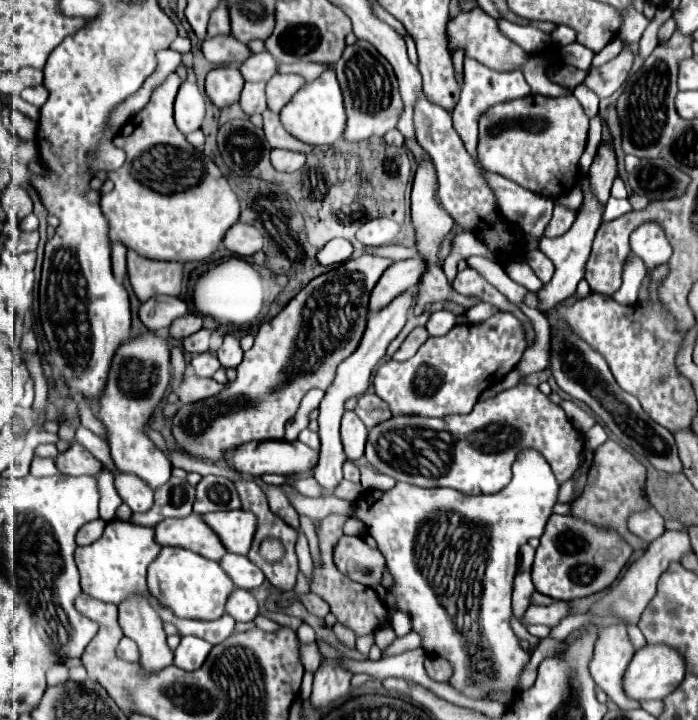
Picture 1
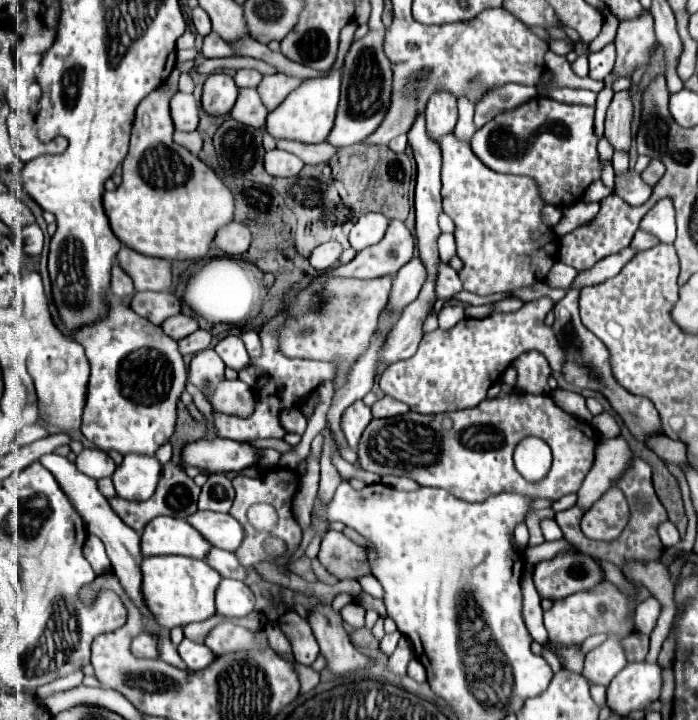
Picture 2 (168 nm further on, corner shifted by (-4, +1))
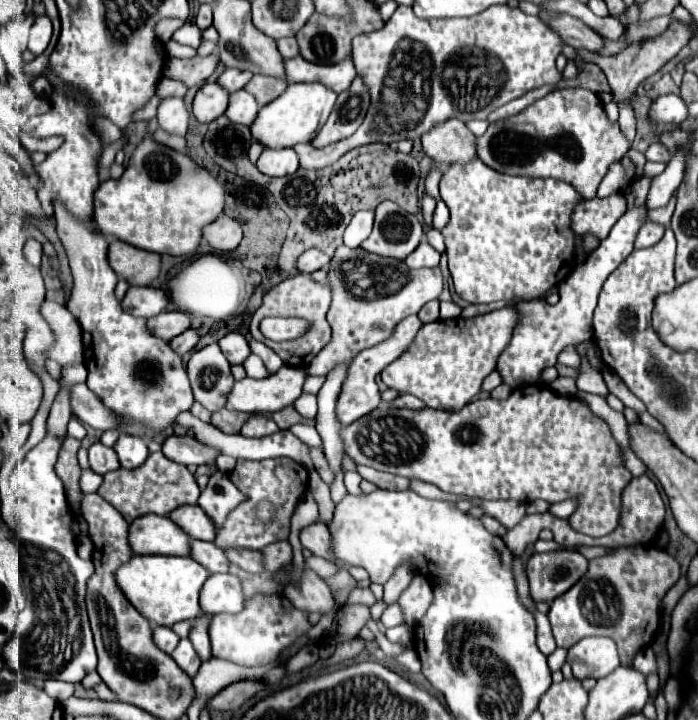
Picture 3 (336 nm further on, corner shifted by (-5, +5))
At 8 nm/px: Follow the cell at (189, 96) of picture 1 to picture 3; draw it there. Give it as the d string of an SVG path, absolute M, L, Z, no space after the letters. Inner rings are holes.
M165 98L161 104L159 104L159 110L157 110L157 120L159 120L159 126L171 134L179 134L179 136L185 136L187 134L187 128L189 128L189 112L185 108L185 102L183 98Z

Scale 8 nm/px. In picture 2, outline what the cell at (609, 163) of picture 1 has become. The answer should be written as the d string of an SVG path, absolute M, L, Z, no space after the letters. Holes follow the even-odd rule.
M630 92L614 94L606 112L606 136L614 150L628 150L632 142L632 116L634 106Z

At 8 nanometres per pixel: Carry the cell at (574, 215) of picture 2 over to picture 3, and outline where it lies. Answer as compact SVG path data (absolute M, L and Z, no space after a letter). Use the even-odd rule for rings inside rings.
M615 162L611 168L609 168L609 174L603 178L603 182L599 184L599 190L597 190L597 196L599 198L605 198L605 196L611 196L611 194L617 194L619 190L625 190L627 188L627 180L621 176L623 174L623 168L619 162Z

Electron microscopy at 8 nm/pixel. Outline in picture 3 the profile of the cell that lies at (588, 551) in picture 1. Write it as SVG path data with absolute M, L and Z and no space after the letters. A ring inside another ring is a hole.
M571 550L533 554L527 564L533 600L555 600L587 572L587 566L587 558Z

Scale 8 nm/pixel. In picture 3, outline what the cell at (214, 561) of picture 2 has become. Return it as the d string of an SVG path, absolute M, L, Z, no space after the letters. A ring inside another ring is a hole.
M191 542L191 558L197 560L201 566L209 568L211 574L215 572L229 572L229 558L225 556L225 550L221 550L215 542Z

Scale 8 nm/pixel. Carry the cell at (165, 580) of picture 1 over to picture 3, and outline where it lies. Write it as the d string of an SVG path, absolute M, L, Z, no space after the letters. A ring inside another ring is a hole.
M166 555L133 556L117 570L117 584L133 606L157 626L173 626L181 620L195 620L201 614L199 594L209 572L193 558Z

